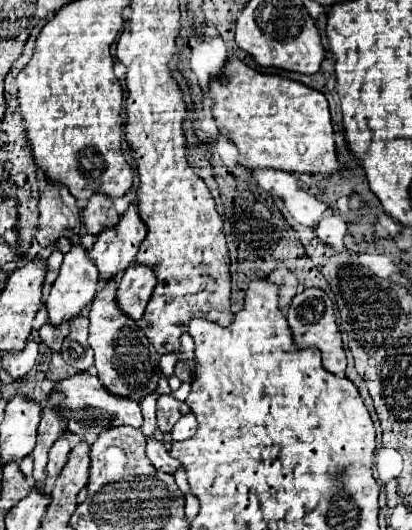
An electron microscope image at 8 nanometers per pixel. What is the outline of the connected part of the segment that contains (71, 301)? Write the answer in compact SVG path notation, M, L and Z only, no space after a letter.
M72 245L72 249L64 255L58 279L52 285L52 291L46 299L46 311L48 311L48 321L52 327L60 327L64 321L76 319L88 303L94 301L96 295L96 285L98 285L98 269L90 261L88 253L80 245Z

